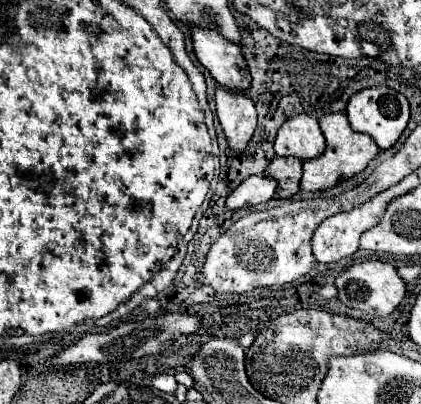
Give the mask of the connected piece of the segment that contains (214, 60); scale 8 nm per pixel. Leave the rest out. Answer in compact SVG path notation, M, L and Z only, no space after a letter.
M189 25L189 31L199 63L219 85L237 91L245 91L251 85L251 75L239 45L201 25Z

